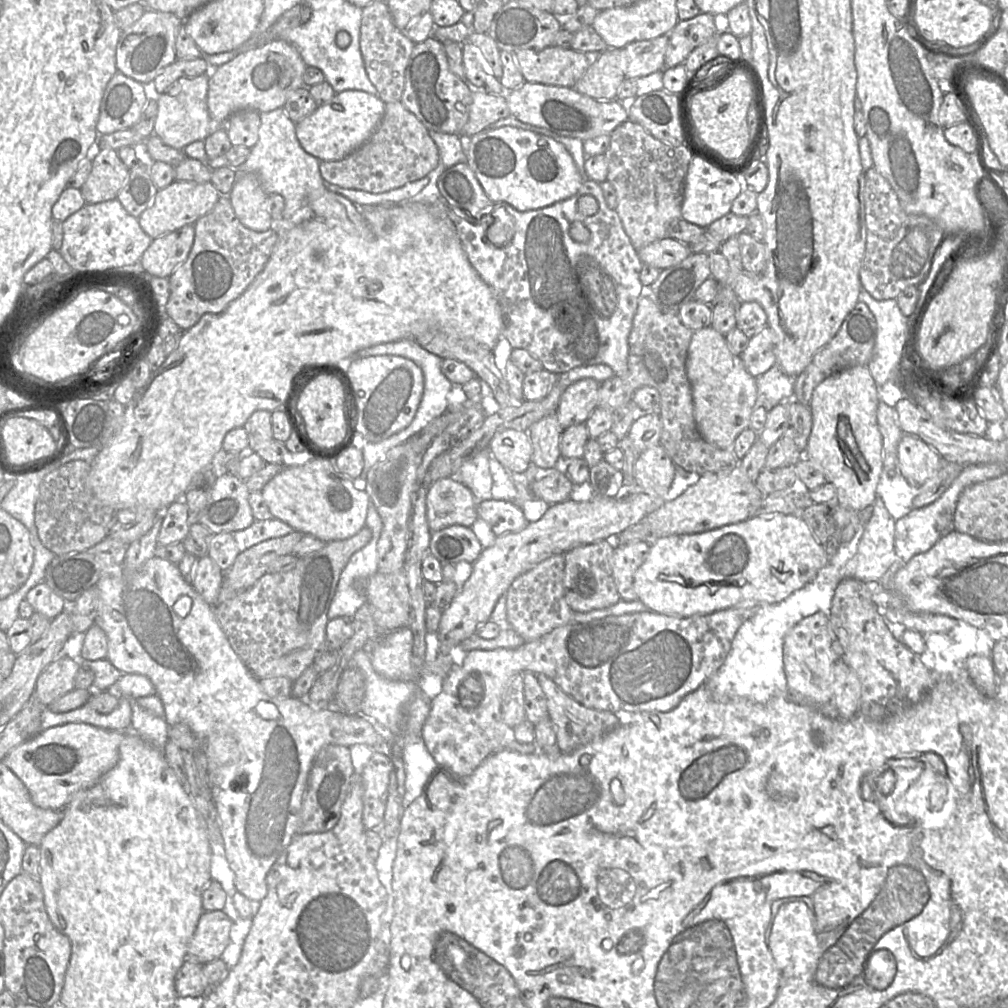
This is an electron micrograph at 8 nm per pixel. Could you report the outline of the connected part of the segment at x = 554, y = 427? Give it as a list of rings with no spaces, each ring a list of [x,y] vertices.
[[[555,413],[533,423],[527,433],[533,445],[532,463],[542,471],[555,468],[560,453],[560,439],[563,427]]]

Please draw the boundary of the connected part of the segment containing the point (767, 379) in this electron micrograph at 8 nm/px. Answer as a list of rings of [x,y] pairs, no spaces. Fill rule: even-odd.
[[[777,364],[756,377],[758,405],[769,411],[777,404],[793,399],[796,378],[785,374]]]

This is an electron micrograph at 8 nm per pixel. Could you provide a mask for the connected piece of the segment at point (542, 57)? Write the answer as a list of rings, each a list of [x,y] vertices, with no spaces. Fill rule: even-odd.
[[[549,46],[517,50],[514,59],[525,81],[572,88],[600,54]]]

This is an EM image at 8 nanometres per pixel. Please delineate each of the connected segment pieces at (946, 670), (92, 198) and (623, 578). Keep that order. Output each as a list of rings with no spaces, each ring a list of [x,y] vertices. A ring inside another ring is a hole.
[[[958,620],[957,624],[946,633],[929,632],[921,635],[924,638],[926,647],[919,657],[924,665],[937,678],[949,678],[958,682],[964,682],[970,678],[965,667],[965,660],[973,655],[991,657],[995,644],[995,641],[986,631],[961,620]]]
[[[113,148],[96,149],[91,154],[92,169],[80,188],[88,204],[117,198],[129,176],[129,168]]]
[[[638,541],[626,545],[615,545],[612,574],[622,600],[638,600],[634,589],[634,574],[643,564],[650,549],[650,542]]]

